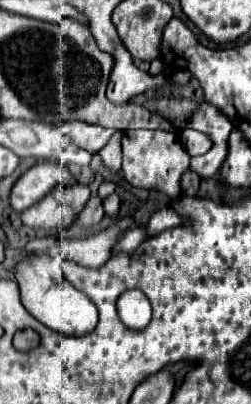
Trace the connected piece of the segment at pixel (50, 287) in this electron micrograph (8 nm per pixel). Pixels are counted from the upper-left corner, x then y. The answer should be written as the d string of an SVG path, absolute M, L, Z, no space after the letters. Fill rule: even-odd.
M31 255L29 259L17 265L17 283L21 289L21 303L33 317L37 317L41 323L45 323L47 327L59 333L65 333L65 335L89 333L97 325L95 305L89 301L89 297L79 293L75 287L71 287L67 279L53 277L49 263L51 263L51 257L47 255Z

